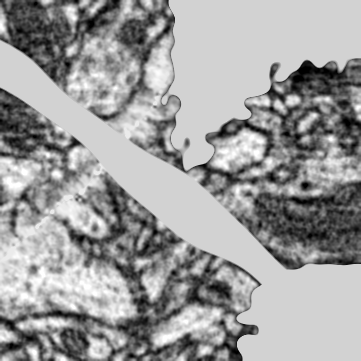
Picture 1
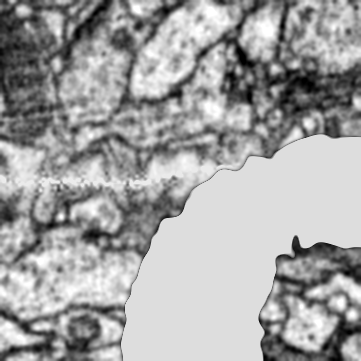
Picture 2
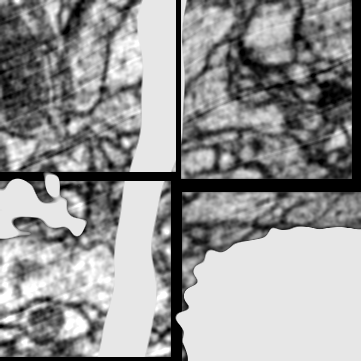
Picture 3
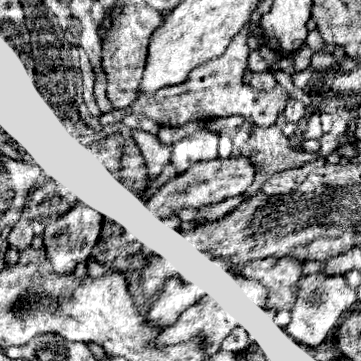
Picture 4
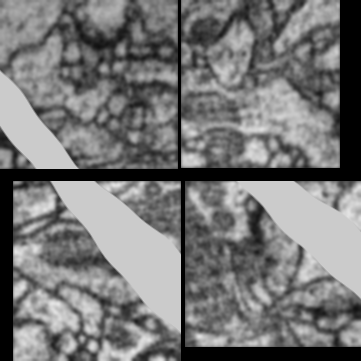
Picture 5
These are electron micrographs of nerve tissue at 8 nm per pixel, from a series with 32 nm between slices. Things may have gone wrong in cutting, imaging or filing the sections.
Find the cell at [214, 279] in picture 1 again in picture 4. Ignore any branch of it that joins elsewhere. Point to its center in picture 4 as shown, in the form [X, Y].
[283, 277]

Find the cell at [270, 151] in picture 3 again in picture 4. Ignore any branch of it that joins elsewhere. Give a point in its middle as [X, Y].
[272, 154]

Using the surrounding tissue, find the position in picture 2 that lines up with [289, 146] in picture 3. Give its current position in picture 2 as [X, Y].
[256, 148]

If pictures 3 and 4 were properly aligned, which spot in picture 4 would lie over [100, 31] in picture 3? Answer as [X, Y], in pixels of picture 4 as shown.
[137, 35]

